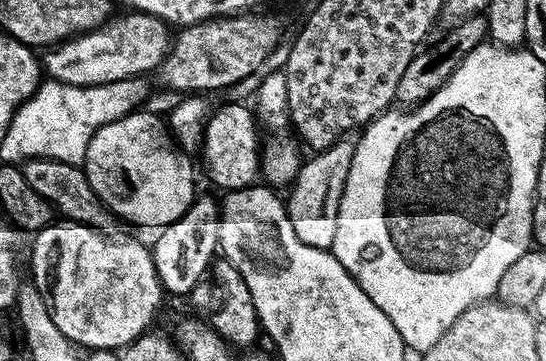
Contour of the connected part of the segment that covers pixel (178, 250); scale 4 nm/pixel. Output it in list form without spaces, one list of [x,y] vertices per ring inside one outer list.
[[[198,194],[192,205],[175,222],[160,228],[158,235],[161,236],[151,243],[151,250],[155,273],[159,277],[162,288],[168,294],[170,291],[173,295],[188,296],[189,292],[195,289],[195,285],[206,278],[223,239],[216,201],[209,195]]]

